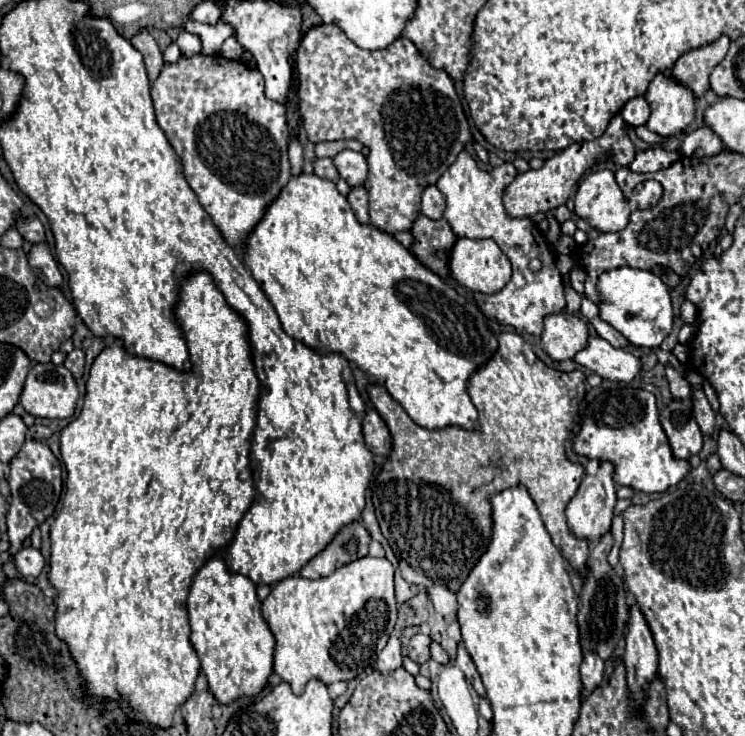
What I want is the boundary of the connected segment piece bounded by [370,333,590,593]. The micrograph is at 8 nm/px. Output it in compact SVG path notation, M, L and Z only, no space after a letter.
M500 333L498 343L500 347L496 355L484 367L480 367L468 381L468 393L480 413L482 423L482 429L478 431L466 431L462 427L428 431L416 425L384 387L370 387L370 399L380 417L386 421L394 439L392 453L382 471L376 475L372 489L372 501L376 507L378 523L382 535L386 537L388 545L392 547L398 559L402 577L426 589L434 585L444 585L456 593L460 585L466 581L472 567L482 557L482 553L488 549L492 537L490 495L494 493L494 481L496 493L508 487L524 485L532 501L536 503L554 545L558 545L558 549L562 551L562 557L582 579L588 575L590 541L578 539L570 531L564 515L566 505L576 495L580 481L584 477L582 463L572 463L566 455L566 441L574 429L576 409L584 399L584 373L562 373L548 367L534 355L532 345L518 333Z

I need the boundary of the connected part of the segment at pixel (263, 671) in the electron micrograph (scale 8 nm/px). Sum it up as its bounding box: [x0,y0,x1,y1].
[188,553,274,703]

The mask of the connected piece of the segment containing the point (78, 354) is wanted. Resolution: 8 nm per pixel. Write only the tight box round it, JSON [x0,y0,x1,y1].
[64,349,84,379]

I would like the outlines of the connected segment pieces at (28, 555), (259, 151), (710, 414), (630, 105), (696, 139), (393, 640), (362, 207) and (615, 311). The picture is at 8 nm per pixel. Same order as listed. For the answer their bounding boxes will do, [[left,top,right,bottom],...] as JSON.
[[14,547,44,579],[150,53,290,247],[692,385,716,435],[620,95,650,125],[682,127,726,157],[376,637,402,675],[348,187,370,223],[598,267,674,349]]

